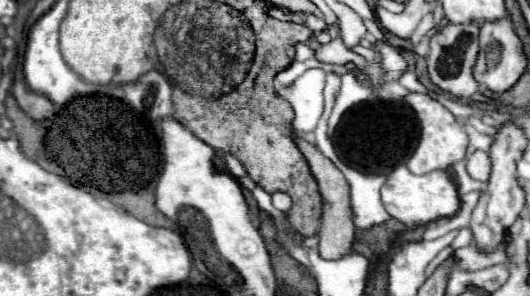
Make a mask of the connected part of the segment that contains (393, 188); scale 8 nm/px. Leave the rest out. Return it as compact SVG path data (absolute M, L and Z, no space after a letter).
M397 165L389 175L381 189L383 205L391 217L405 223L407 227L417 227L439 217L451 217L459 209L457 187L449 179L445 171L431 171L425 175L413 175L405 165Z

